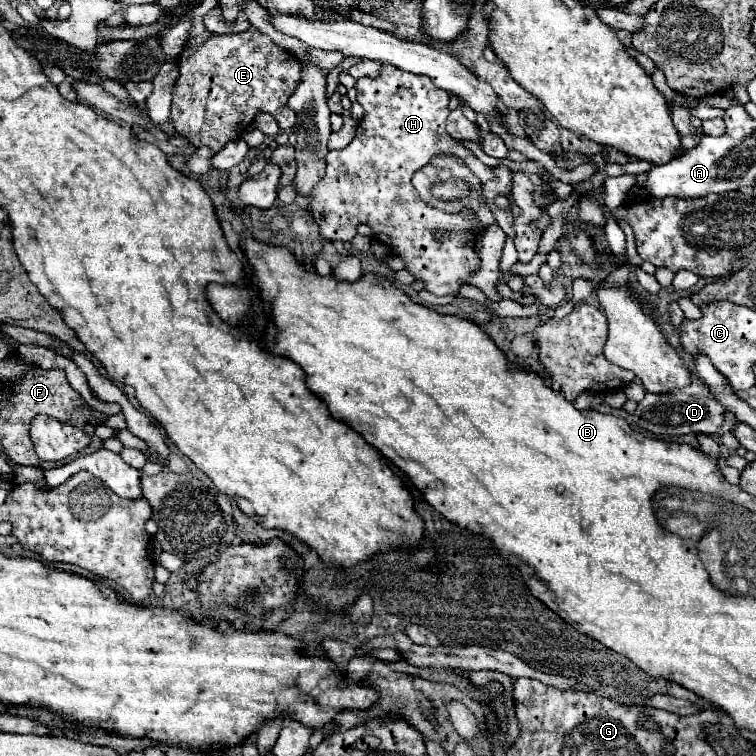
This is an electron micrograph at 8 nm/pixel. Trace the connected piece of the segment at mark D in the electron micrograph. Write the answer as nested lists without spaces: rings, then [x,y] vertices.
[[[698,377],[690,379],[688,387],[680,387],[668,393],[646,393],[644,401],[638,403],[636,413],[632,415],[634,423],[654,435],[686,435],[686,433],[718,433],[726,415],[726,407],[708,393],[708,387]]]

